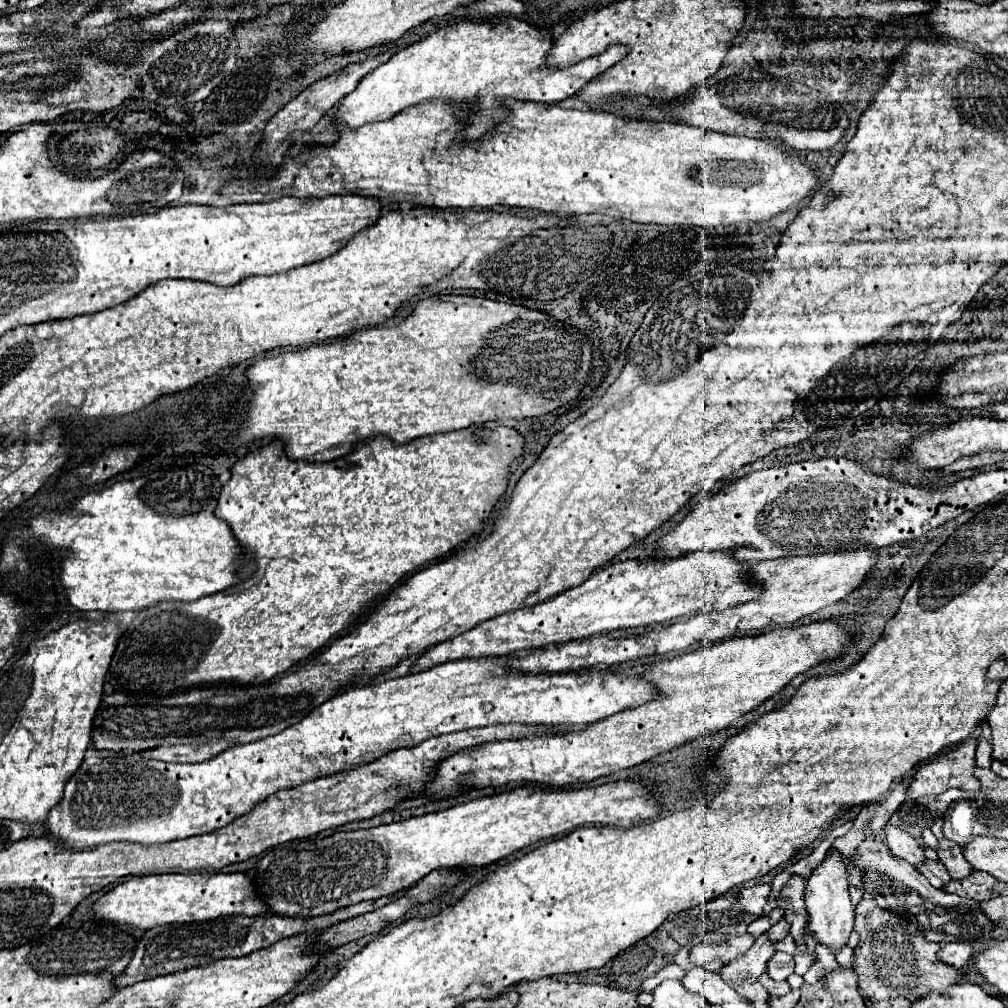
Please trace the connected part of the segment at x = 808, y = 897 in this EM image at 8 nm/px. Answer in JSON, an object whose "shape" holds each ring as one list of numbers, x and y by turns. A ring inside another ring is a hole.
{"shape":[[839,852,829,854,807,878,805,882,805,904,807,904,807,914,809,914,809,922,807,922,807,932,813,934,817,944,823,944,829,948,831,954,839,952,847,940,849,934,853,930,853,904,849,900,849,882,847,882,847,874,845,874,845,864,841,862]]}

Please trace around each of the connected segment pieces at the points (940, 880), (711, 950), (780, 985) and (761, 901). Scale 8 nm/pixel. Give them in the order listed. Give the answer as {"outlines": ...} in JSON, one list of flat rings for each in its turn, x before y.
{"outlines":[[[927,860,927,866,921,866,919,872,925,874,925,878,935,886,935,888,945,888,945,884,951,880,949,872,941,866,941,862,933,862,933,860]],[[743,934,743,936,735,936,731,938,729,942,725,944,713,944,713,942,699,942,699,944,693,944,691,950,689,950,689,960,695,964,695,966,701,966,709,972,719,972,721,966,741,958,751,946,753,946,753,938,749,934]],[[763,974,761,984,763,984,763,988,765,988,771,996,781,996,781,994,787,994,787,992,791,990,791,986,789,986,787,982,775,982,775,980,769,980,767,974]],[[755,884,751,888,743,888,739,892,739,910,755,916,761,916,761,914,767,916,773,910,769,902,769,892,771,892,769,884]]]}

